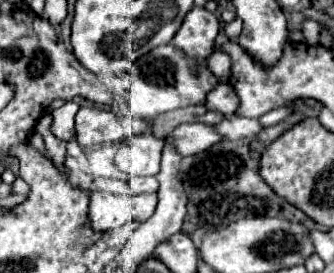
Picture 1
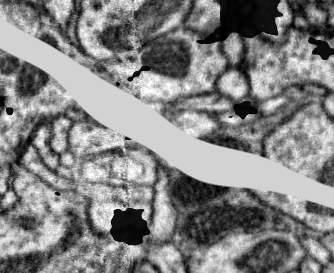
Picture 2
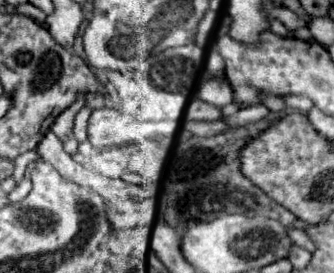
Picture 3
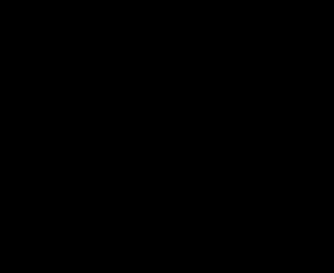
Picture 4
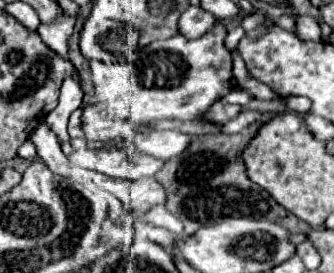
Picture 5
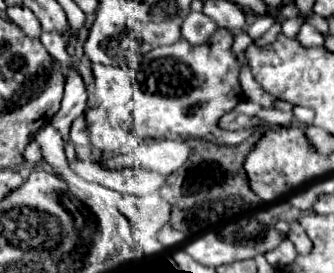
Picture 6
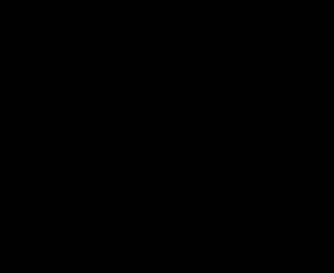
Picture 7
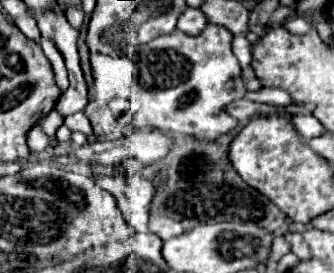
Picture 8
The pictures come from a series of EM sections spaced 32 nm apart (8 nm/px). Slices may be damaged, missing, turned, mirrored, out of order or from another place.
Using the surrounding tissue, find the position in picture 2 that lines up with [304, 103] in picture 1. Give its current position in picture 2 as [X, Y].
[312, 89]

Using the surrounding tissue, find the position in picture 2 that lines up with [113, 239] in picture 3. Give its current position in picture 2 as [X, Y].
[100, 241]

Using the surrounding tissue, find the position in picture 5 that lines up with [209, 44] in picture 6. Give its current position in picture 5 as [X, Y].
[205, 37]

